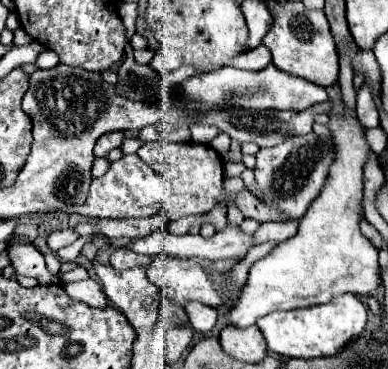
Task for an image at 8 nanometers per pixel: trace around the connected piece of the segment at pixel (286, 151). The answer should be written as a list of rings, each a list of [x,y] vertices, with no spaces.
[[[313,132],[305,136],[291,136],[273,148],[259,148],[255,182],[263,192],[261,200],[267,202],[269,206],[277,206],[277,210],[289,214],[289,218],[301,218],[305,210],[311,206],[311,202],[323,190],[333,160],[335,160],[333,140],[319,138]]]

